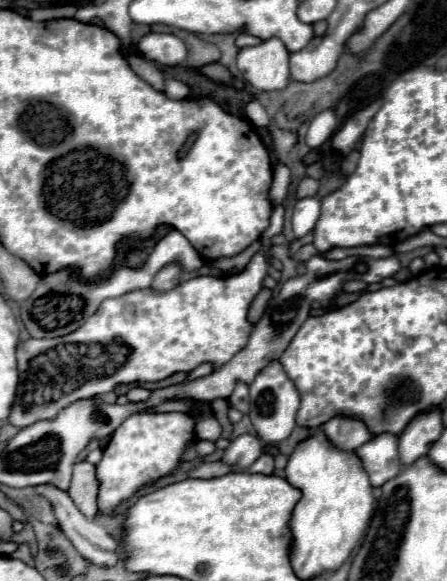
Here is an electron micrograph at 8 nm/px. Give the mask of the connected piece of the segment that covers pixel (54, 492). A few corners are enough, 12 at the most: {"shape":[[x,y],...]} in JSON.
{"shape":[[37,485],[65,537],[95,565],[117,563],[117,541],[69,493]]}

